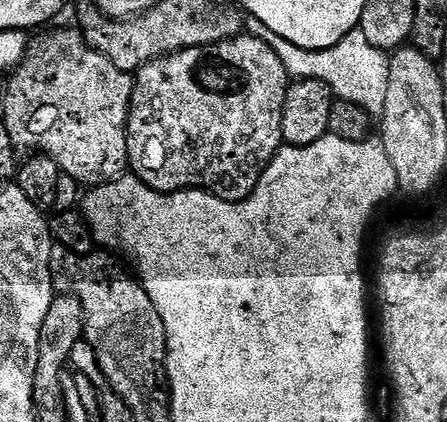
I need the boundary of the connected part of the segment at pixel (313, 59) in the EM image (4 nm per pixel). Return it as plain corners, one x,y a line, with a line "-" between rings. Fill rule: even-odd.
244,16
243,31
247,35
266,42
266,46
270,46
270,50
274,50
274,54
278,54
278,58
282,58
289,77
322,82
332,91
336,100
354,102
358,106
362,106
362,110
366,110
374,118
383,116
386,106
386,89
390,87
390,66
388,65
390,56
378,46
370,46
366,34
357,30
346,34
346,38
342,38
342,42
338,42
326,50
311,52
286,42
286,38
278,38
278,34
274,34
274,30
270,30
253,16

